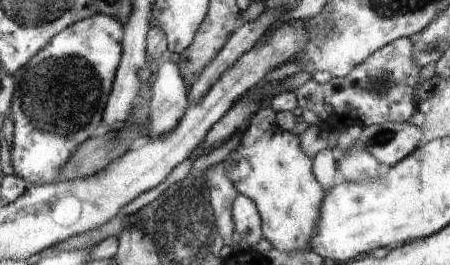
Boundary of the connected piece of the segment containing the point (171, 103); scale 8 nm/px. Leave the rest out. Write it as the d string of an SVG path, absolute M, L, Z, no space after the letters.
M166 56L160 60L156 80L152 84L154 96L148 103L152 108L152 132L150 138L160 138L172 132L186 114L189 106L184 78L176 63Z

